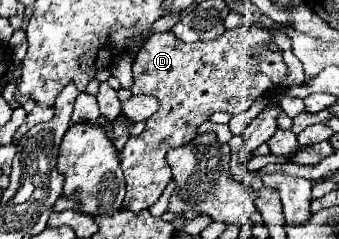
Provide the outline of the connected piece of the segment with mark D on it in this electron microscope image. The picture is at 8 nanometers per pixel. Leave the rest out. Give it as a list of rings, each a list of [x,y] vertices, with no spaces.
[[[245,20],[241,26],[225,30],[219,38],[209,42],[187,44],[169,30],[153,34],[139,48],[133,62],[135,84],[131,94],[155,96],[159,100],[159,112],[147,120],[139,136],[127,140],[119,154],[127,182],[125,210],[141,212],[161,198],[165,186],[171,182],[171,168],[165,162],[167,150],[193,140],[197,128],[207,122],[211,114],[241,114],[249,110],[259,96],[271,96],[281,90],[287,66],[281,54],[265,46],[269,38],[269,30],[259,22]]]

